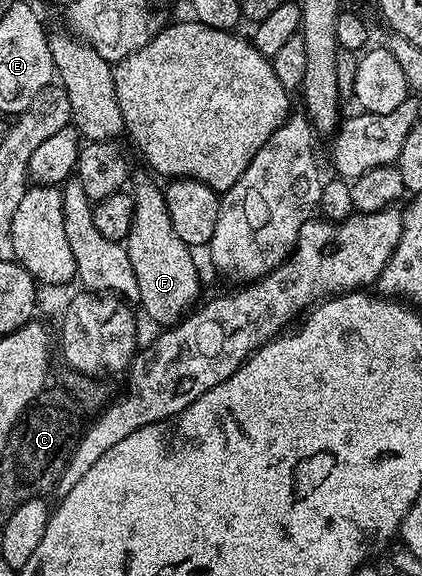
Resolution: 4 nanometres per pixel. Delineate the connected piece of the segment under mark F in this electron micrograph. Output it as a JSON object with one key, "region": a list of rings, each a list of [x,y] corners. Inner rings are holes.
{"region":[[[137,175],[134,176],[133,186],[129,191],[135,198],[135,209],[133,225],[130,226],[125,246],[137,276],[138,304],[142,305],[151,320],[159,323],[158,326],[169,327],[176,324],[195,305],[193,303],[199,295],[199,271],[193,259],[194,252],[177,237],[172,222],[169,221],[164,188],[158,187],[154,178],[151,180]]]}

